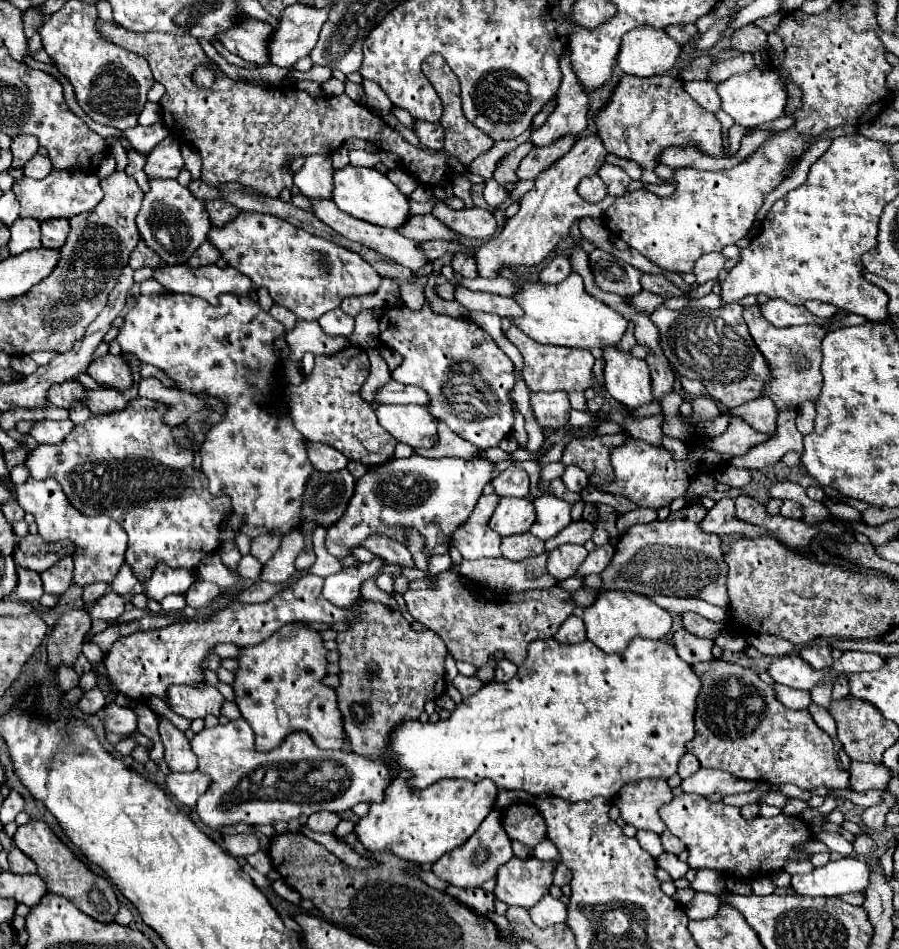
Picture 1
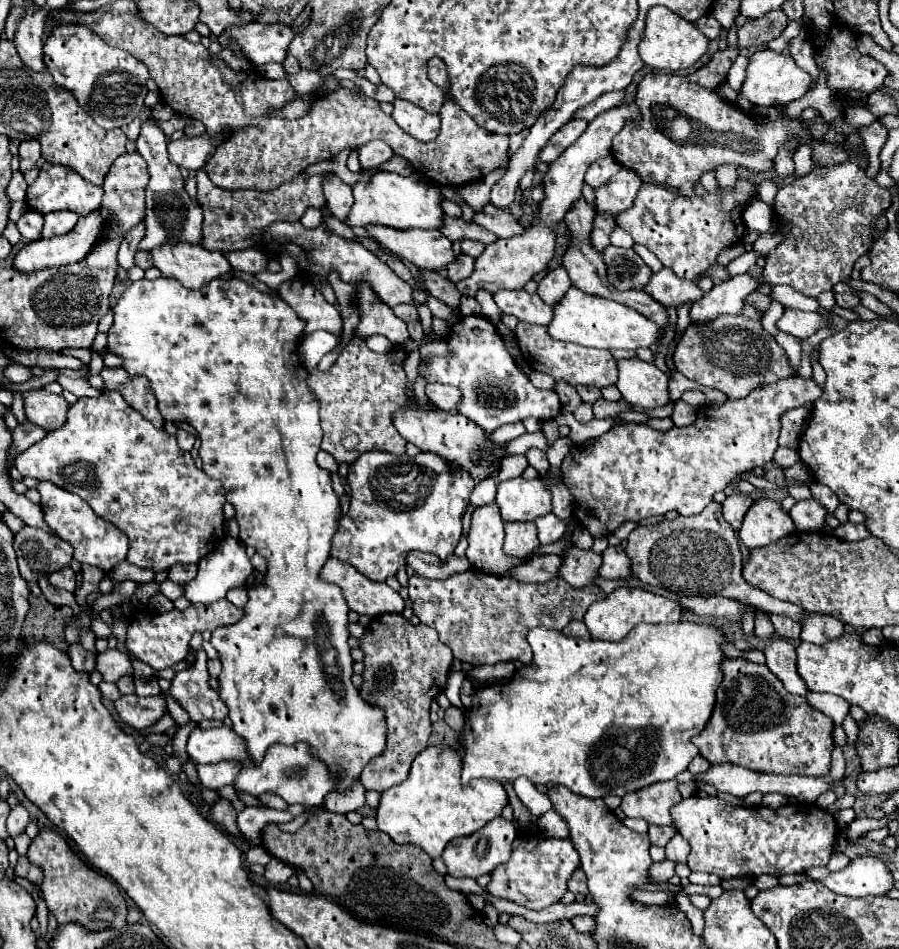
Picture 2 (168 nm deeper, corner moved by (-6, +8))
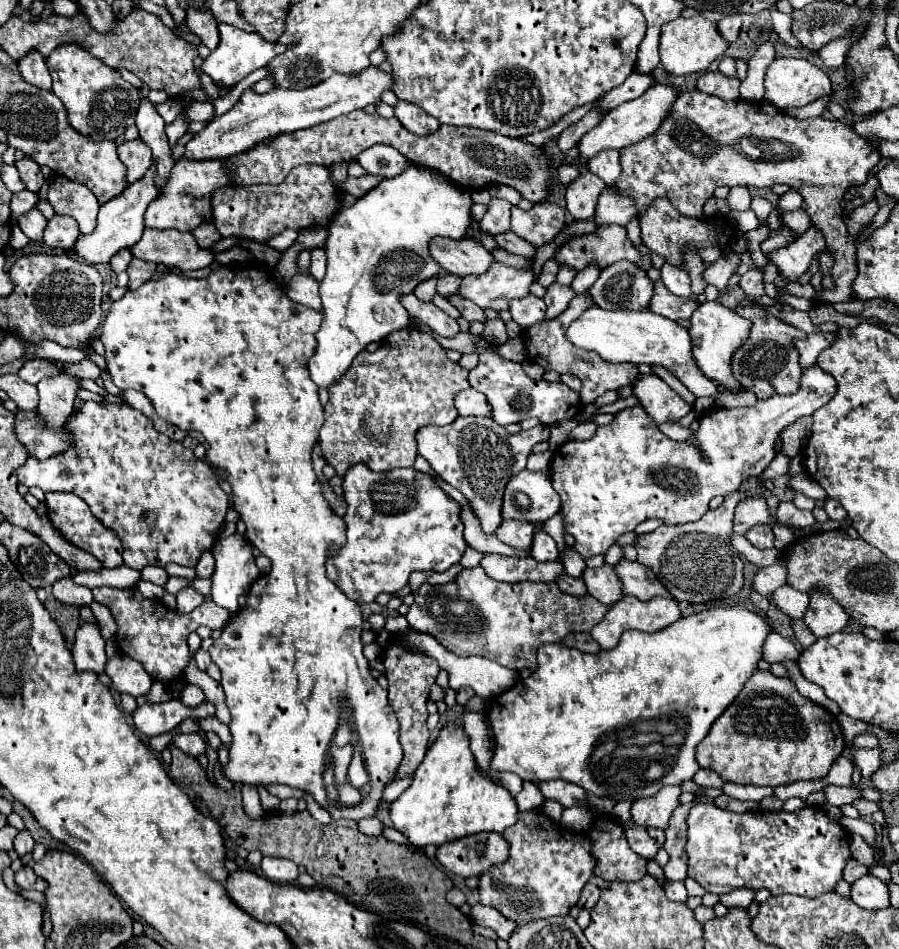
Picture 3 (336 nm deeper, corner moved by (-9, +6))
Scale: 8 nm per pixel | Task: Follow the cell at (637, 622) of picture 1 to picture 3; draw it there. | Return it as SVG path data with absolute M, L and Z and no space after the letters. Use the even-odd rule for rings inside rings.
M625 595L621 601L617 601L617 605L611 605L607 615L603 617L603 621L599 625L593 627L591 631L591 637L599 643L601 649L609 651L613 649L617 643L619 643L619 637L623 635L623 631L627 629L637 629L637 631L645 631L645 633L655 633L655 631L661 631L669 625L673 625L677 619L681 617L681 611L679 611L679 605L677 601L669 601L665 597L657 597L653 601L637 601L635 597L629 597Z

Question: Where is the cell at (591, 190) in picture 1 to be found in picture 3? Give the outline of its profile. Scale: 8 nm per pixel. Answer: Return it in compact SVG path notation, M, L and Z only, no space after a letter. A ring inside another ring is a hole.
M611 149L611 151L601 151L595 157L589 159L587 163L589 171L595 173L597 177L601 177L607 185L613 185L617 181L617 177L621 175L621 165L619 165L619 151Z

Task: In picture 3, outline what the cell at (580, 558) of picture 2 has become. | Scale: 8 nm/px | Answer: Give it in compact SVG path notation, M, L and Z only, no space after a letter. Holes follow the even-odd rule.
M603 565L599 569L585 569L583 581L587 585L589 595L593 595L597 601L605 605L613 605L619 599L623 599L623 585L615 573L613 567Z

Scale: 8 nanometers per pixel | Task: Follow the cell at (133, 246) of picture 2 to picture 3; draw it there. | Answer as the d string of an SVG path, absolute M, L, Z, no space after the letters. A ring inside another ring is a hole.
M187 157L177 159L161 195L147 207L145 225L153 229L179 229L179 231L197 229L203 221L213 219L211 195L215 189L231 185L229 177L231 173L225 171L221 159L205 159L205 161L195 161Z

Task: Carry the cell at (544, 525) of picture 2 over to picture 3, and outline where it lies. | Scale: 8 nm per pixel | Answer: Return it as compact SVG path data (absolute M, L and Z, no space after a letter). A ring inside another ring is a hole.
M537 531L535 539L533 539L533 547L531 547L531 557L535 561L555 561L559 557L559 553L557 553L557 545L555 545L553 537L549 537L543 531Z

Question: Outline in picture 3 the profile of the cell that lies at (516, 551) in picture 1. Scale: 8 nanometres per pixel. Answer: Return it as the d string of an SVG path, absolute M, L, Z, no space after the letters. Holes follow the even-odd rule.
M505 519L499 525L499 529L495 531L499 541L503 541L505 545L511 545L515 549L531 547L533 533L535 533L533 523L529 523L529 521L511 521L511 519Z

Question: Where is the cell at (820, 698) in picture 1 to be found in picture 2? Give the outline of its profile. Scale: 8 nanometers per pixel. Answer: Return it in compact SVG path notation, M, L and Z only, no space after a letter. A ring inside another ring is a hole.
M850 713L844 717L844 722L842 723L842 727L846 733L846 742L848 745L852 747L856 747L856 737L858 737L859 727L854 720L854 717L850 717Z

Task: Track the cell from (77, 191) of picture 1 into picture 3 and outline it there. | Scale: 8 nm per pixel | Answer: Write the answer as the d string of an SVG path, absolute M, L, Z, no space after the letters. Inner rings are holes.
M57 177L57 181L49 187L47 201L53 205L55 213L75 217L81 235L93 233L97 225L99 203L97 197L93 197L93 193L85 189L85 185L77 185L67 177Z

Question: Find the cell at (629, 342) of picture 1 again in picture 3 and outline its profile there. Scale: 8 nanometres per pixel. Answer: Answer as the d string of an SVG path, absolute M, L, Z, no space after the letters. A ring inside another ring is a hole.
M579 423L579 425L569 433L569 437L571 437L571 439L589 439L589 437L595 435L595 431L597 431L597 425L595 425L595 423Z

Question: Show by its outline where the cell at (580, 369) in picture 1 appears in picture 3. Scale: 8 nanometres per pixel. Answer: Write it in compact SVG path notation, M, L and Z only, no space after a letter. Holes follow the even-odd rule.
M577 295L571 301L571 305L559 317L555 317L553 321L541 321L541 323L529 327L523 333L527 353L529 353L529 359L533 363L541 365L545 371L551 369L551 371L557 371L557 373L569 373L569 375L575 375L575 377L579 377L583 381L583 395L581 395L583 405L593 403L599 395L603 395L609 389L621 389L625 385L633 385L637 381L637 377L639 377L637 365L613 365L613 363L607 363L597 353L579 349L579 347L575 347L573 343L567 341L567 337L565 337L567 327L571 325L571 321L579 319L581 313L585 309L589 309L589 307L593 307L593 299L589 295Z

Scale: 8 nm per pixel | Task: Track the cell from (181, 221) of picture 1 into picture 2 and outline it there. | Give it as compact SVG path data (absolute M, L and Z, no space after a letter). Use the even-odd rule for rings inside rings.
M146 121L142 125L142 133L136 141L136 149L148 163L148 173L150 173L150 183L146 187L146 219L144 219L146 235L140 241L138 249L152 251L154 247L178 245L178 243L198 245L202 241L202 221L204 221L202 207L186 193L184 177L180 169L168 161L166 137L156 127L156 123Z

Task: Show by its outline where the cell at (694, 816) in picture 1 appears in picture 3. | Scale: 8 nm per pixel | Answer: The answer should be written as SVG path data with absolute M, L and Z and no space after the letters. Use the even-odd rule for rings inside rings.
M699 803L691 807L687 825L687 877L715 895L747 887L755 893L769 889L773 897L789 893L815 899L835 891L851 859L849 833L831 821L821 807L805 807L793 813L733 813L713 803Z

